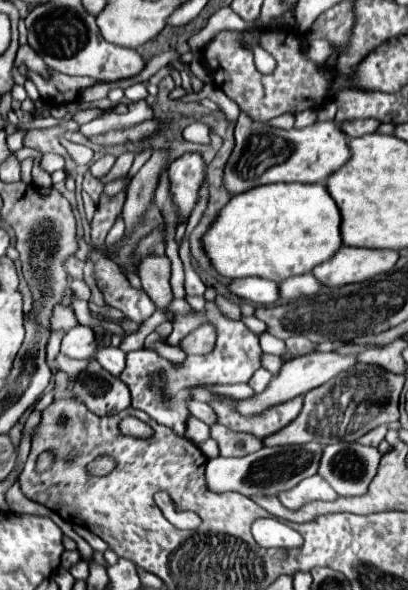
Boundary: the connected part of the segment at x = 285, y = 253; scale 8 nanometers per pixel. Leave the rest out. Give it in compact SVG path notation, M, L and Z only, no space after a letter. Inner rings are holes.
M271 184L249 190L247 194L233 196L215 216L213 224L201 238L201 246L211 262L211 266L223 278L267 278L273 282L283 282L297 274L311 272L323 260L329 260L341 248L341 234L339 234L341 214L337 204L327 194L325 184Z

